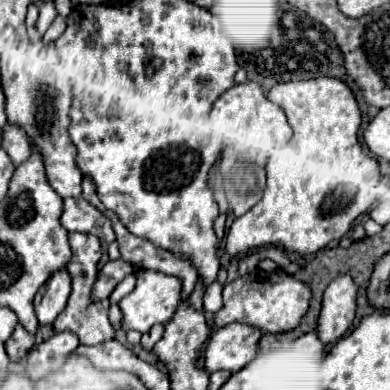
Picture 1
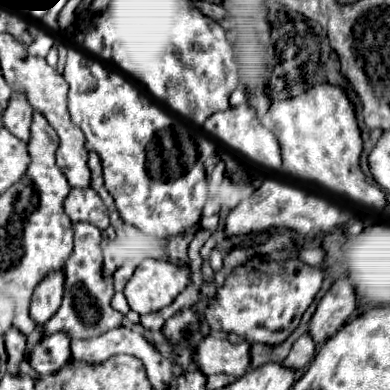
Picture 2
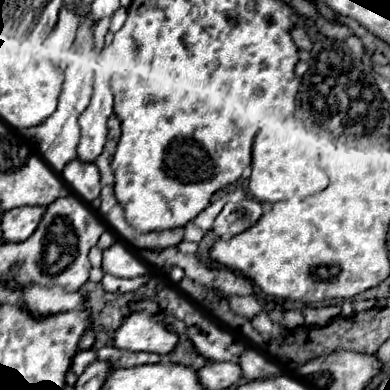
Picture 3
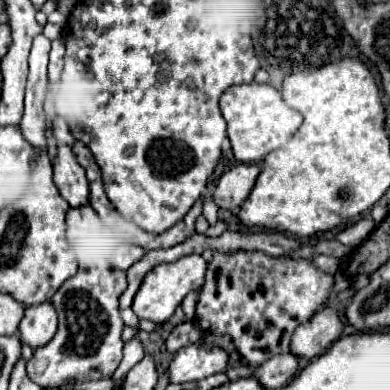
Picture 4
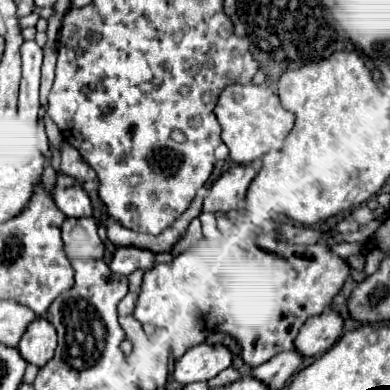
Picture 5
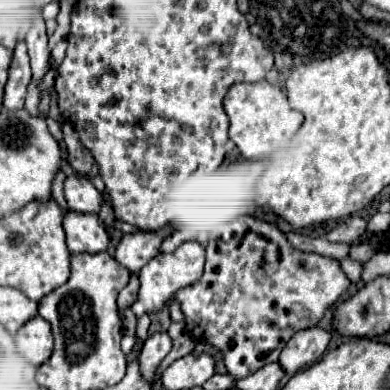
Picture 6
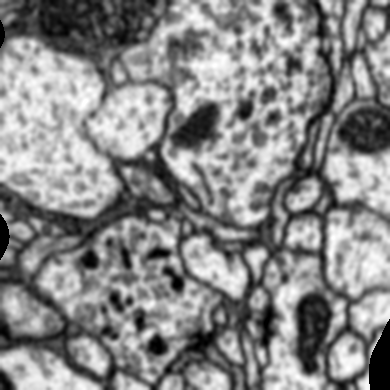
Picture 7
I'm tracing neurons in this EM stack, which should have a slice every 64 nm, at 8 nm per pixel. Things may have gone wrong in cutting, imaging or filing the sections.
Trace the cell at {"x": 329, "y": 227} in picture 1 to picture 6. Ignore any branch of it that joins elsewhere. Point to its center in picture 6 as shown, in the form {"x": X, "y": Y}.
{"x": 350, "y": 147}

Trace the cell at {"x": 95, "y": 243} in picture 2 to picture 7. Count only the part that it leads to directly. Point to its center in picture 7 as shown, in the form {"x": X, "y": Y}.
{"x": 302, "y": 320}

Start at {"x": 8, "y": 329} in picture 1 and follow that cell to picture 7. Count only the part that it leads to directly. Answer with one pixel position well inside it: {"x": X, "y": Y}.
{"x": 376, "y": 310}

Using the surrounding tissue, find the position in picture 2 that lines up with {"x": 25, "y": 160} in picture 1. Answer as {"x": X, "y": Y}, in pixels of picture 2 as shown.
{"x": 30, "y": 146}

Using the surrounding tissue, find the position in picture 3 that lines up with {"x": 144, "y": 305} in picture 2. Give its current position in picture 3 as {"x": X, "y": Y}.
{"x": 112, "y": 269}

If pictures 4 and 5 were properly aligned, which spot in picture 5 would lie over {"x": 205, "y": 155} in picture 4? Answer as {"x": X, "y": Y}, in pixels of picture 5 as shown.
{"x": 200, "y": 159}

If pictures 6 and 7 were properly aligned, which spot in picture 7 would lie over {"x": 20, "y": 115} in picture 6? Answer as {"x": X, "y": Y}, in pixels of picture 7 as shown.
{"x": 363, "y": 112}

